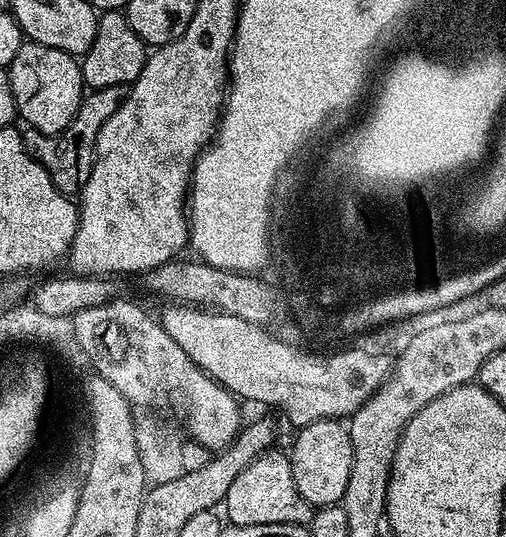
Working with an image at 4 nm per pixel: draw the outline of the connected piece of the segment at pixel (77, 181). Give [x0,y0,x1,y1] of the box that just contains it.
[23,84,126,194]

